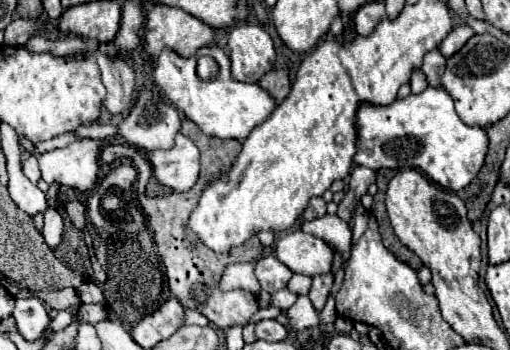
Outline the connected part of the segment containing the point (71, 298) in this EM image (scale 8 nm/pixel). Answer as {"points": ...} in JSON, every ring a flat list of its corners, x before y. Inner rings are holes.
{"points":[[67,287,67,289,59,289,59,291,49,291,49,293,41,293,41,301,45,301,51,309,55,311,63,311,63,309,73,309,73,317,77,317,79,313,79,297,77,291]]}

